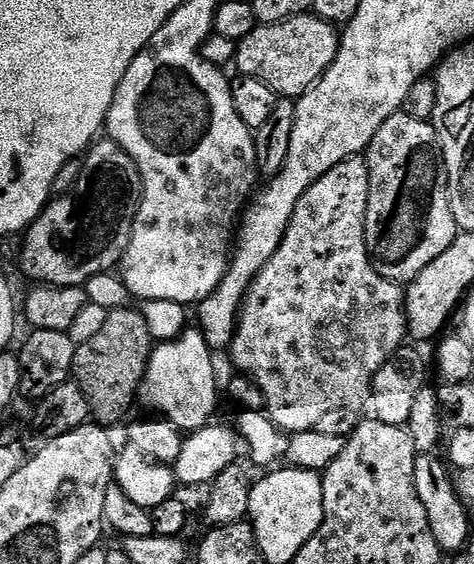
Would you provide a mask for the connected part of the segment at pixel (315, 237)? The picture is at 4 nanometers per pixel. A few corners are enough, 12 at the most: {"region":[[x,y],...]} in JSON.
{"region":[[355,156],[296,204],[228,347],[293,436],[408,338]]}

